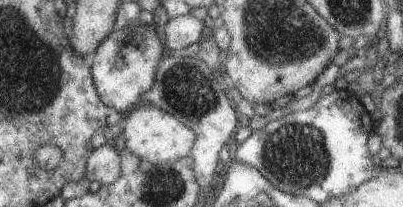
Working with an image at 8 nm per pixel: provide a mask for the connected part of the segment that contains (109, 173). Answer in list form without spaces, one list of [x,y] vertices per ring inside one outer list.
[[[113,143],[103,145],[101,149],[97,149],[97,153],[93,153],[93,157],[89,157],[89,173],[87,179],[99,185],[111,185],[115,181],[119,181],[121,177],[121,155],[117,151],[117,147]]]

